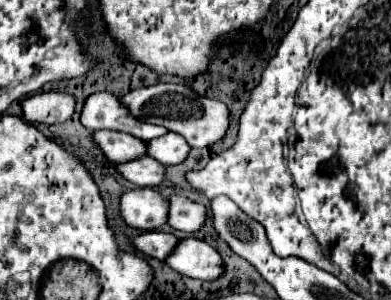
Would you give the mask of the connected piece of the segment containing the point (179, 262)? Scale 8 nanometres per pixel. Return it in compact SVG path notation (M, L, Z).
M184 238L174 252L166 258L166 264L182 276L214 282L224 274L222 256L208 242L198 238Z

